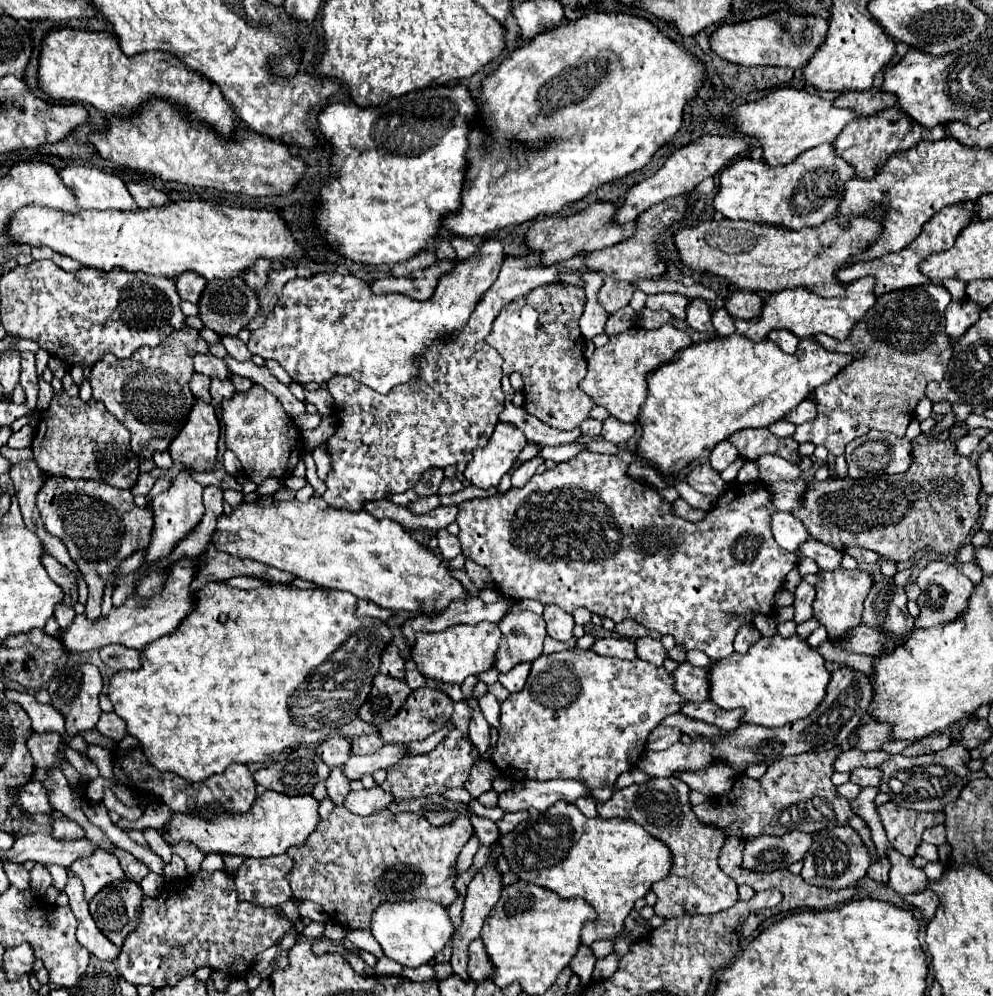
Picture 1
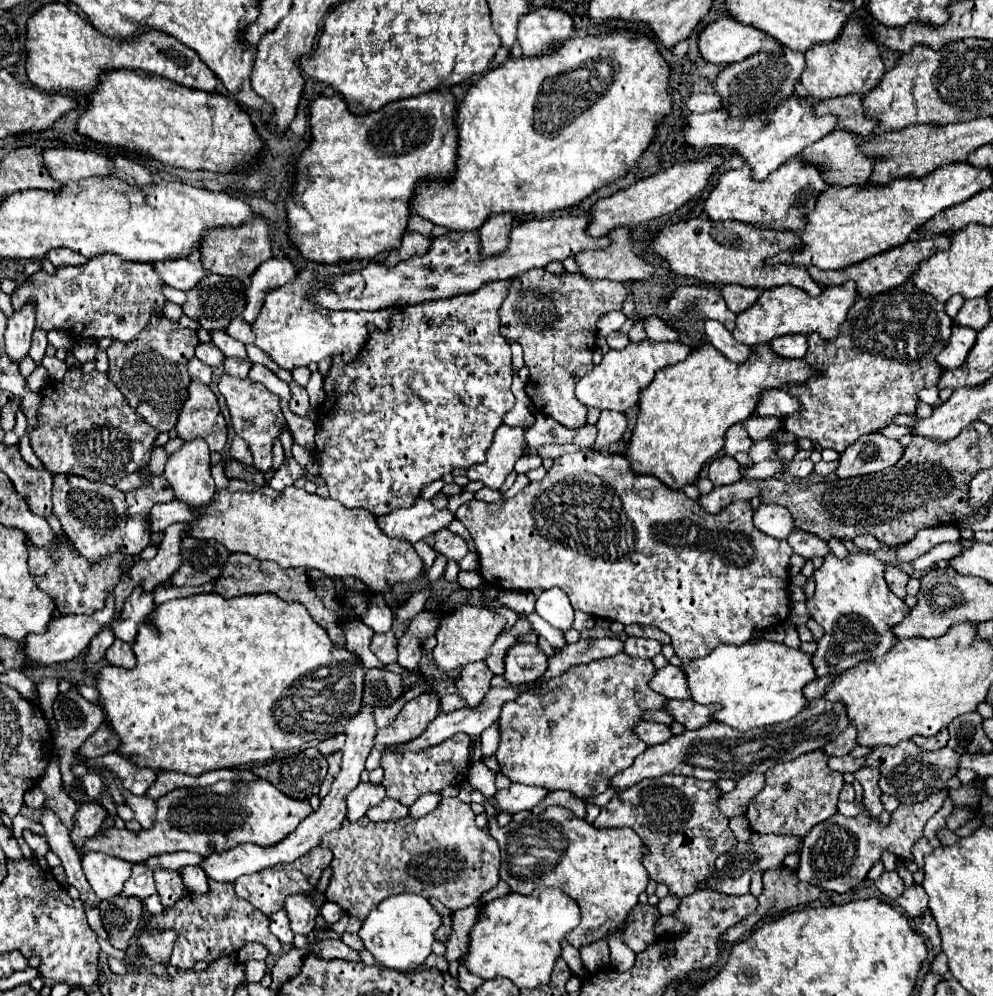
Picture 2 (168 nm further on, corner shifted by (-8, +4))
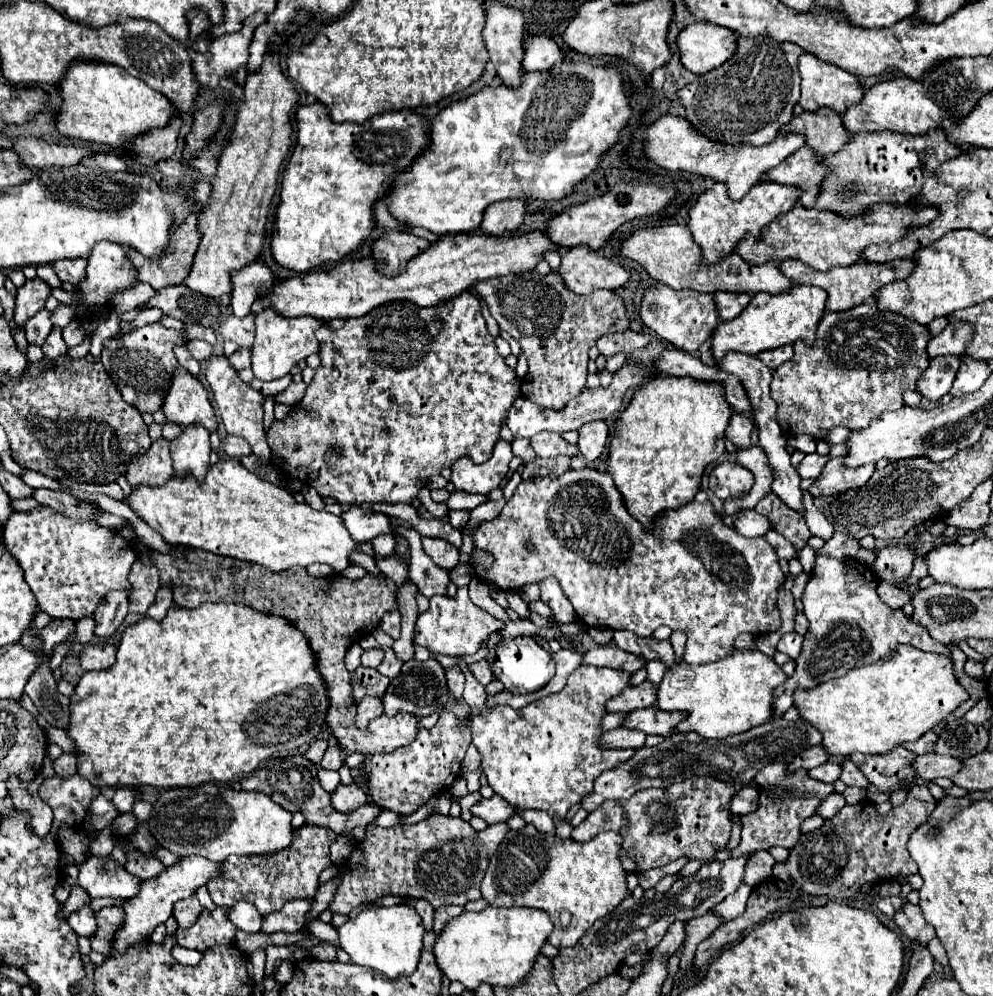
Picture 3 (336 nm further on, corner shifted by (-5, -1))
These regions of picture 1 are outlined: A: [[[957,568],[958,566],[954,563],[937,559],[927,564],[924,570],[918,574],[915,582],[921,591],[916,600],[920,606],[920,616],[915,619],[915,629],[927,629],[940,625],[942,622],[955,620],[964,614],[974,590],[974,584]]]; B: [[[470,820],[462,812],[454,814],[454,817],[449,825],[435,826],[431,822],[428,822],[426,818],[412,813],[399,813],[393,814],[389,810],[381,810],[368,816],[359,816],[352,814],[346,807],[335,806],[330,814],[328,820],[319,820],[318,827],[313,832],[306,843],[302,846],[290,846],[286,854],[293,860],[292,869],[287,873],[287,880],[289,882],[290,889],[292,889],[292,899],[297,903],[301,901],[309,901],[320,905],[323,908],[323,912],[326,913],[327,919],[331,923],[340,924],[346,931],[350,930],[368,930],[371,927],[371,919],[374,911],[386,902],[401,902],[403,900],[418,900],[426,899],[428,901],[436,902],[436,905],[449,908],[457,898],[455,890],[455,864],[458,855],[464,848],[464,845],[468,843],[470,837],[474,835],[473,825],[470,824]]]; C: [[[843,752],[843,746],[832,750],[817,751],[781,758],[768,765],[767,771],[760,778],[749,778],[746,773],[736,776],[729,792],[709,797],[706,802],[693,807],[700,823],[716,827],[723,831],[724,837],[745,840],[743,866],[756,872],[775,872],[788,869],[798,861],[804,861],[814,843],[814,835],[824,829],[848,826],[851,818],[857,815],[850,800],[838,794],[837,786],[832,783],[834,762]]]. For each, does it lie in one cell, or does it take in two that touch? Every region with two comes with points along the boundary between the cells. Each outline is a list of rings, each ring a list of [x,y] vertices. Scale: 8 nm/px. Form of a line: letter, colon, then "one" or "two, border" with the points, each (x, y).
A: one
B: one
C: two, border (814, 833), (793, 829), (782, 835), (765, 834), (745, 840)

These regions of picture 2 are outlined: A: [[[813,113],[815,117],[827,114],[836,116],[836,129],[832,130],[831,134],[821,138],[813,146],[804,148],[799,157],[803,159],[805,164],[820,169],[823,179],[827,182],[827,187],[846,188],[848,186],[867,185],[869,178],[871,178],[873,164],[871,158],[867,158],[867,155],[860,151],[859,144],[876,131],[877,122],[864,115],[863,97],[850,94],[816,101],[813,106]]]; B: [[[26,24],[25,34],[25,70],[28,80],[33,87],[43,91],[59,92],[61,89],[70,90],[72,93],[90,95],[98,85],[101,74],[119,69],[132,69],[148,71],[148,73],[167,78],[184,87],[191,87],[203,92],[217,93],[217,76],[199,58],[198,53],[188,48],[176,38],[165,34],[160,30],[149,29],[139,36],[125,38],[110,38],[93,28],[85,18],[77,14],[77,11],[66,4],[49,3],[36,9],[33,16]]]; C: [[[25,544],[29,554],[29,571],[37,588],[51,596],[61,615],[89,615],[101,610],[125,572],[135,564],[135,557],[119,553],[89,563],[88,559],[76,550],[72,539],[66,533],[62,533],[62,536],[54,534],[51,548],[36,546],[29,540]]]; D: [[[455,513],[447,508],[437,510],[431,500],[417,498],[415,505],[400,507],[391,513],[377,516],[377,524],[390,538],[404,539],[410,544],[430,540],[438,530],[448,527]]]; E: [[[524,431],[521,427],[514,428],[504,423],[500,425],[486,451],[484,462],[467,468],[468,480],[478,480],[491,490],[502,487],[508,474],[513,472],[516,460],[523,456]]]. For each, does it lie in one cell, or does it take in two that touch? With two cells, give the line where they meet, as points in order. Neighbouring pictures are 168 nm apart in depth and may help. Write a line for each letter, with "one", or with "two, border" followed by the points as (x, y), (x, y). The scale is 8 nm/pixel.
A: two, border (836, 129), (850, 131), (862, 139)
B: one
C: one
D: one
E: one

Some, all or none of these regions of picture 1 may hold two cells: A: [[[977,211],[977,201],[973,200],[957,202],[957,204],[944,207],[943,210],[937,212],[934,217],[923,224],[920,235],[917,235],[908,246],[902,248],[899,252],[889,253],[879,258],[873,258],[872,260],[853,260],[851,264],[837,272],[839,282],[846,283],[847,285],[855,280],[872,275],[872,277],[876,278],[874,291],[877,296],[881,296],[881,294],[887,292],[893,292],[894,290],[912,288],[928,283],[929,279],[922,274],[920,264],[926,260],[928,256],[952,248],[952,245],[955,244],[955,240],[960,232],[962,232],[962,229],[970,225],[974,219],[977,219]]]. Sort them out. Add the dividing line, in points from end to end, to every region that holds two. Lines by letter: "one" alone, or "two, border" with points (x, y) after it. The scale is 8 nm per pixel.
A: one

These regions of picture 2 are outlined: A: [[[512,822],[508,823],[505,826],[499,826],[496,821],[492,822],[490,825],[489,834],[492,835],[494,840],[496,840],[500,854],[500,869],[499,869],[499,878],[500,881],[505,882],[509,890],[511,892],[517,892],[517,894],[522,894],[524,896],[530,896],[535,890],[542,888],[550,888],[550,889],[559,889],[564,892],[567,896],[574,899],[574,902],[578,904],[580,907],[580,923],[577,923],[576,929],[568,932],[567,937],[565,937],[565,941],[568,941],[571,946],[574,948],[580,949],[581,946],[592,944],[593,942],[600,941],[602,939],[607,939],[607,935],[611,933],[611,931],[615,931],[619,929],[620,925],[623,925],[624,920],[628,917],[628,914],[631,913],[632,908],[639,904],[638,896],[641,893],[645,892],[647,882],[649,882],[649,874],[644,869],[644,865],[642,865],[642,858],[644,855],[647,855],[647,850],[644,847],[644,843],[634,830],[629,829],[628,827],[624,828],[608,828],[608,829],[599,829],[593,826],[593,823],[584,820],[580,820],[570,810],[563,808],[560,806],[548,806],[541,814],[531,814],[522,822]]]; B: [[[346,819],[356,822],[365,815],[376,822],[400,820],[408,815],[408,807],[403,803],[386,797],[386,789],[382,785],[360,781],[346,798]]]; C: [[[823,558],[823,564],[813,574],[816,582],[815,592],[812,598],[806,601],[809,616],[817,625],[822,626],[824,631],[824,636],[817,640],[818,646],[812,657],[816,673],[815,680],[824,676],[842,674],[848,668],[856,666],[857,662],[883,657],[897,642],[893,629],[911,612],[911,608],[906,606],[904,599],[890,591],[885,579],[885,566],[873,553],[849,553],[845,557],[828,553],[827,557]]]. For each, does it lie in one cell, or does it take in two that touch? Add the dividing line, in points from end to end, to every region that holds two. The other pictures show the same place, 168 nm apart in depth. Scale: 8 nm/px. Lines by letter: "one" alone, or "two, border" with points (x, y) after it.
A: one
B: two, border (385, 796), (378, 804), (373, 805), (366, 812), (367, 814)
C: one

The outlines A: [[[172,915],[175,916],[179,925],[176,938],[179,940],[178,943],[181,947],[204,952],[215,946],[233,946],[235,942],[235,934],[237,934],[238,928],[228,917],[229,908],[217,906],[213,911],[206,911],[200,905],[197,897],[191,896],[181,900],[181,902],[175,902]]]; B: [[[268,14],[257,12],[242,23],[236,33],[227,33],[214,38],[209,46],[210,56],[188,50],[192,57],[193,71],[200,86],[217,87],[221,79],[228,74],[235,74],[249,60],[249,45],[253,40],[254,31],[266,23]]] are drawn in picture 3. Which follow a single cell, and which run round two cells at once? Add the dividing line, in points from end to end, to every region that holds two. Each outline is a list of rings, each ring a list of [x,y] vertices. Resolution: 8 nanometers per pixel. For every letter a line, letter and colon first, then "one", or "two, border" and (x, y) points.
A: two, border (203, 909), (196, 916), (196, 921), (190, 926), (179, 927)
B: one

